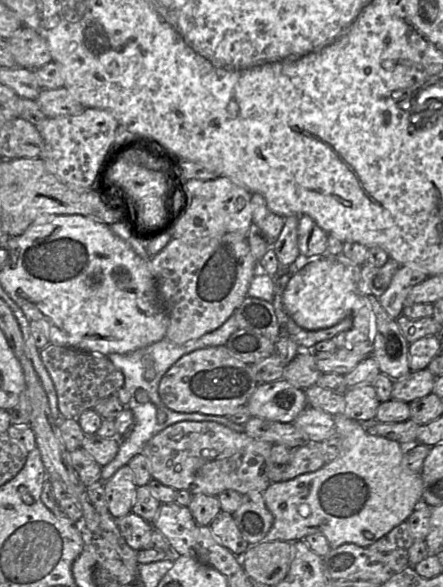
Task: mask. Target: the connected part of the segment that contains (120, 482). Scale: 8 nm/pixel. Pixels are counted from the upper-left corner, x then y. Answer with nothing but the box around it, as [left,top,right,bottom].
[104,464,137,518]

